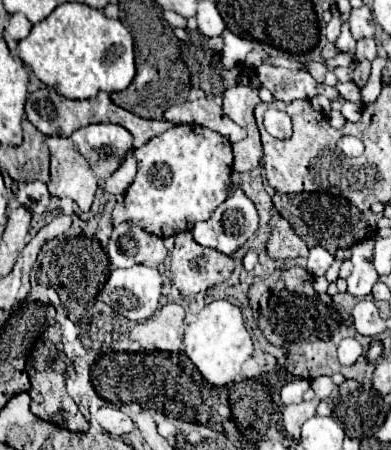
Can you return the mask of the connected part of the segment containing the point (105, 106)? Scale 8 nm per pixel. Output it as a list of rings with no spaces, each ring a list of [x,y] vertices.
[[[40,88],[32,94],[28,94],[26,100],[26,116],[28,120],[44,134],[44,136],[70,136],[72,132],[76,132],[78,128],[84,128],[88,124],[100,124],[100,122],[112,122],[112,124],[120,124],[124,128],[128,128],[134,136],[134,148],[144,146],[148,140],[152,140],[154,136],[162,134],[164,130],[168,130],[172,126],[172,122],[160,122],[160,120],[144,120],[138,118],[134,114],[130,114],[128,110],[122,110],[120,106],[116,106],[108,94],[100,94],[92,100],[68,100],[60,94],[56,94],[54,88]]]

